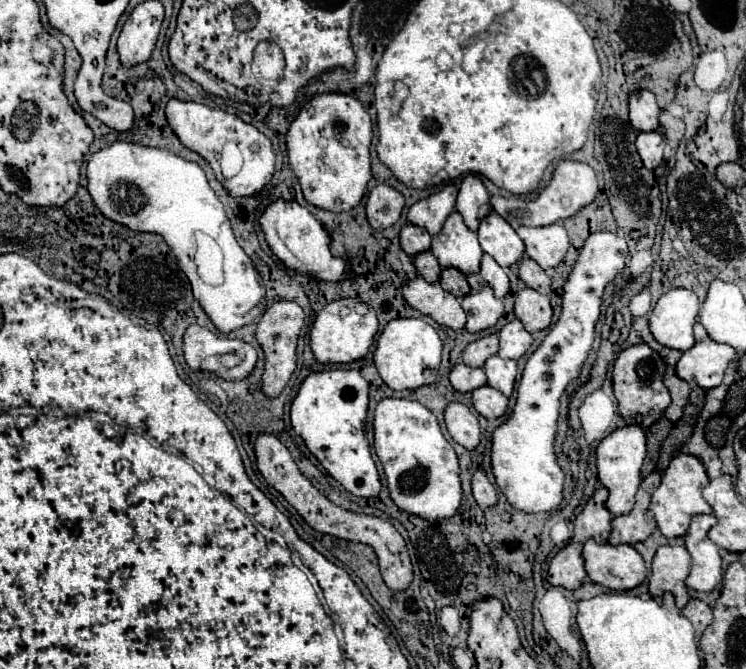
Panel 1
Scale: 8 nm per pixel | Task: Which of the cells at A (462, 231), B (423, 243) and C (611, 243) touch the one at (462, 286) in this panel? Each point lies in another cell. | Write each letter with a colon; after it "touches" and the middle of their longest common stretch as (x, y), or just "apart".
A: touches (456, 269)
B: apart
C: apart

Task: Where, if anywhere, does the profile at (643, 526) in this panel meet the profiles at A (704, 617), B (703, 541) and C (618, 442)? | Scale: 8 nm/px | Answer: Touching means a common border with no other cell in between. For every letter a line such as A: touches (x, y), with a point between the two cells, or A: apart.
A: apart
B: apart
C: touches (634, 501)

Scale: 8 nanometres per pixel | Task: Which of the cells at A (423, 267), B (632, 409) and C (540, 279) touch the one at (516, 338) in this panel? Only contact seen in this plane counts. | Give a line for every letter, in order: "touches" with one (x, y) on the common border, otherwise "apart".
A: apart
B: apart
C: apart

